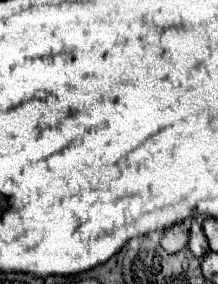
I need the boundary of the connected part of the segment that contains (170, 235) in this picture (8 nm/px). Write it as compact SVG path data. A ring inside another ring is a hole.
M180 222L164 232L162 248L170 254L176 254L188 246L188 238L190 238L190 222Z

